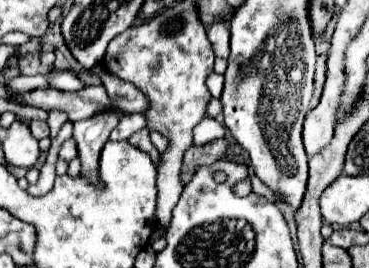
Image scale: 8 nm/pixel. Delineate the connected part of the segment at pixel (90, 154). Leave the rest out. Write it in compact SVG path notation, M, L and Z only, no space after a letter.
M112 111L98 113L92 119L74 123L74 141L78 147L78 157L82 161L82 175L90 183L100 183L98 165L100 165L100 147L108 141L110 131L118 125L118 115Z

